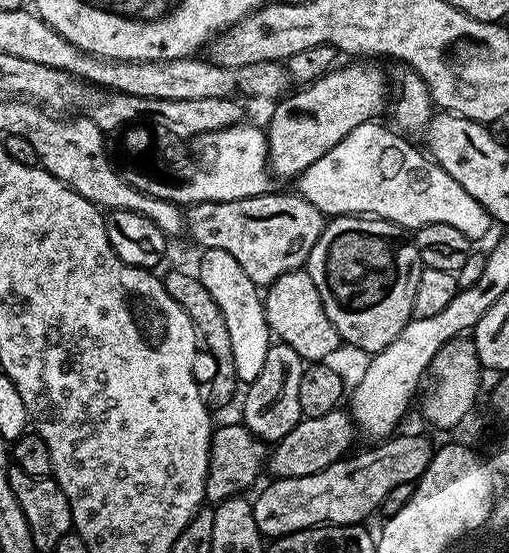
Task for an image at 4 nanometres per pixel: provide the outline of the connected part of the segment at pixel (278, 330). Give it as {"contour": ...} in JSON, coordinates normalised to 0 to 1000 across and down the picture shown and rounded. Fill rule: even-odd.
{"contour":[[[605,485],[548,497],[548,505],[534,508],[519,524],[517,550],[530,604],[550,622],[572,627],[593,653],[637,655],[662,629],[672,629],[670,608],[658,599],[650,577],[642,577],[642,562],[635,562],[635,541],[627,541],[627,526],[619,526]]]}

